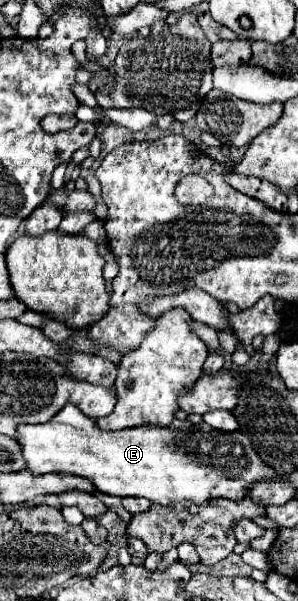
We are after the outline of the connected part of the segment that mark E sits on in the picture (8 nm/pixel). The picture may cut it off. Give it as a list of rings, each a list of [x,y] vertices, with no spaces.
[[[66,405],[50,423],[18,427],[26,467],[38,473],[70,473],[96,485],[100,493],[118,497],[144,497],[168,507],[178,501],[202,505],[210,499],[242,501],[258,481],[274,481],[280,475],[262,463],[250,439],[240,433],[222,433],[176,419],[168,427],[132,427],[102,431],[94,419],[86,419],[74,405]]]

